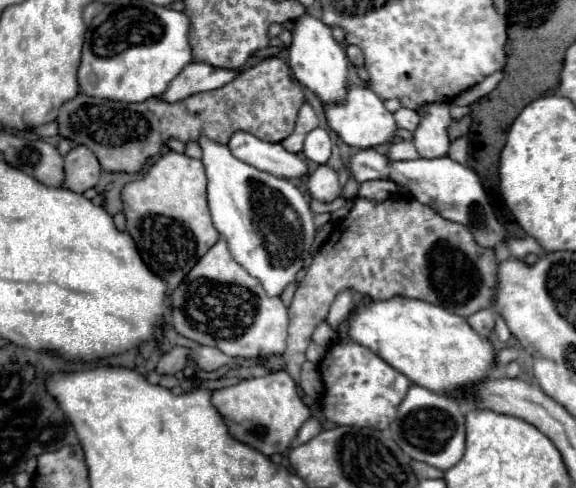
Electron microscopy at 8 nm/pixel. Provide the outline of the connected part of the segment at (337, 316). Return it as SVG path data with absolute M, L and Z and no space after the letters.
M350 291L338 293L336 299L334 299L334 303L332 303L332 307L330 307L330 313L328 313L326 323L328 323L332 329L336 329L336 327L350 315L352 307L354 307L354 295L352 295Z

